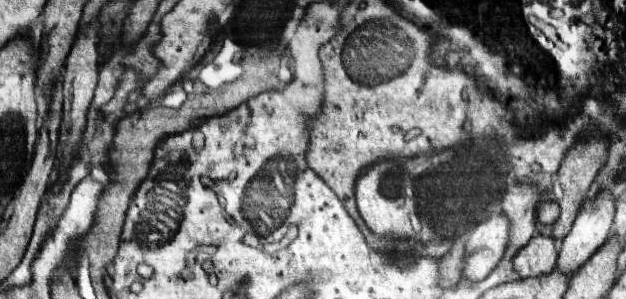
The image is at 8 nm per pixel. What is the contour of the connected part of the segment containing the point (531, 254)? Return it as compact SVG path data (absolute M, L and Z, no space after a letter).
M535 234L527 246L523 246L513 258L515 270L519 278L543 276L555 268L557 262L557 242L555 238L547 238L543 234Z

